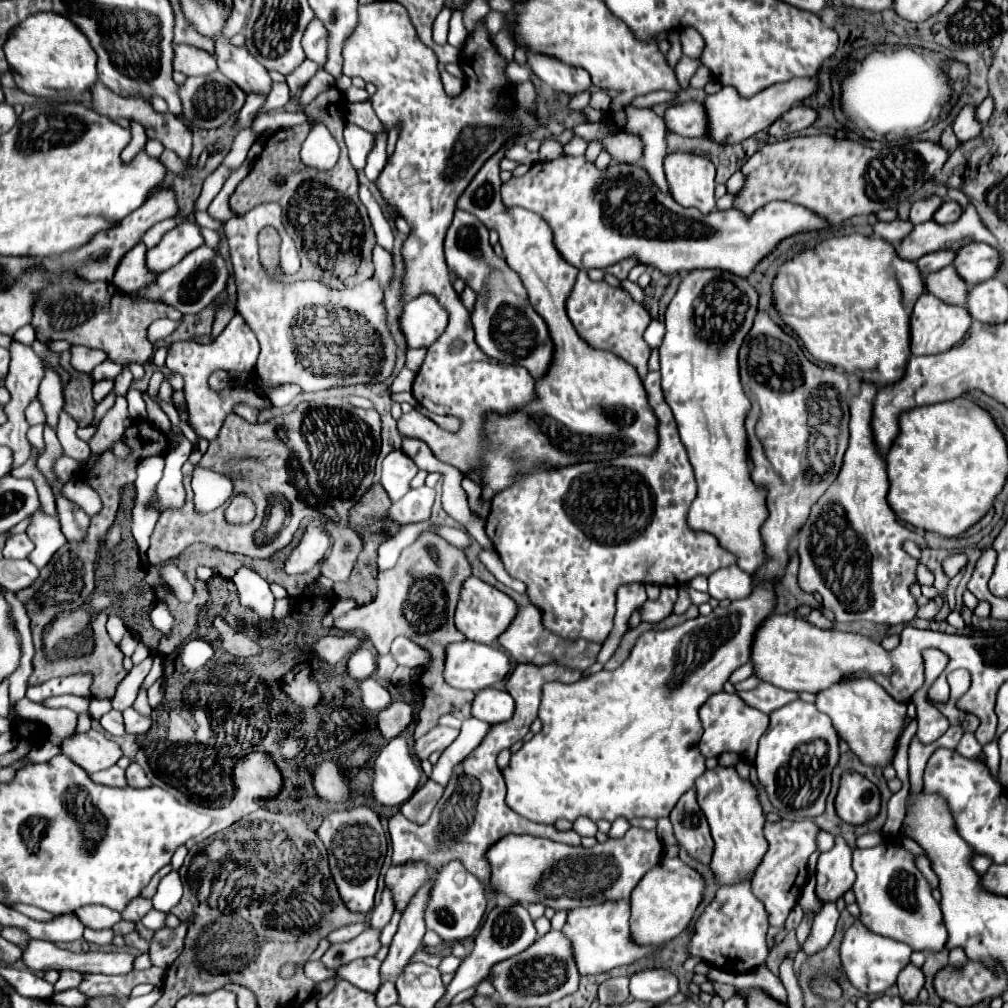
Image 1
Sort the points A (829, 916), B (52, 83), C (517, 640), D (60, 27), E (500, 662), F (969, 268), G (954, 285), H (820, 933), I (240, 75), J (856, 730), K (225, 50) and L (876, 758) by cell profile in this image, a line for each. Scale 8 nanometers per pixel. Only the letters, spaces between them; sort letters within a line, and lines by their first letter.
A H
B D
C
E
F
G
I K
J L

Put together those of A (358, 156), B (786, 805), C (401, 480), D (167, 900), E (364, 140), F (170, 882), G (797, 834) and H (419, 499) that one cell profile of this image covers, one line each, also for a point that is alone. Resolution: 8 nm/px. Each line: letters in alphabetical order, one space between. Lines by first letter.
A E
B
C
D F
G
H

